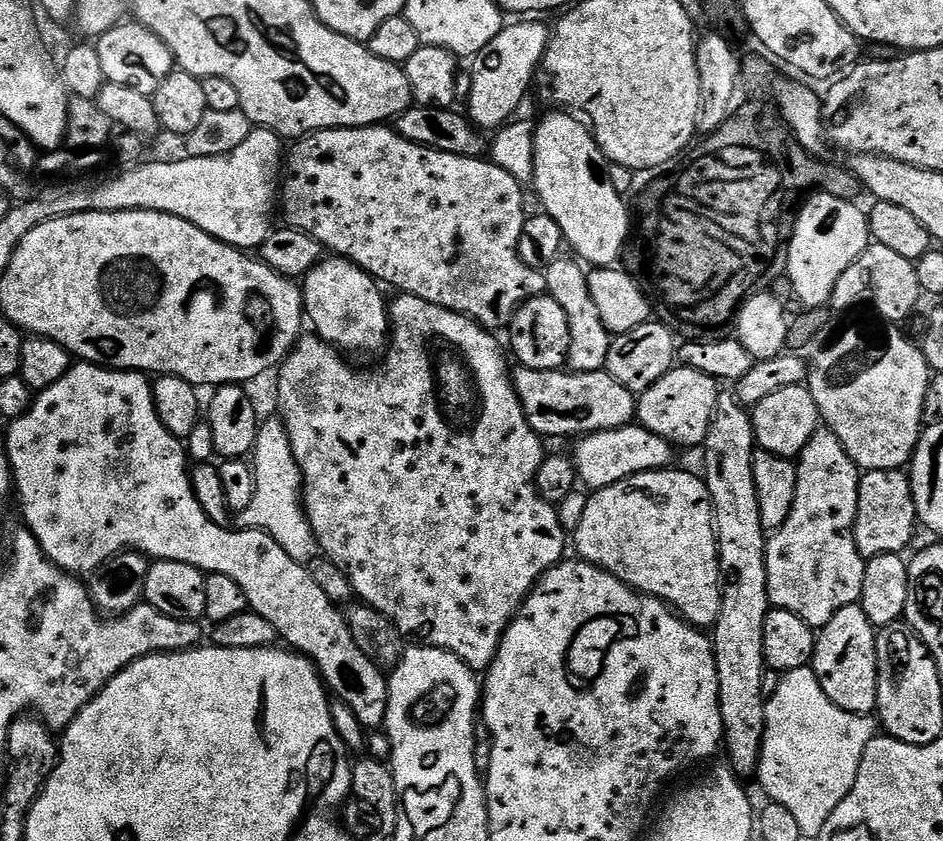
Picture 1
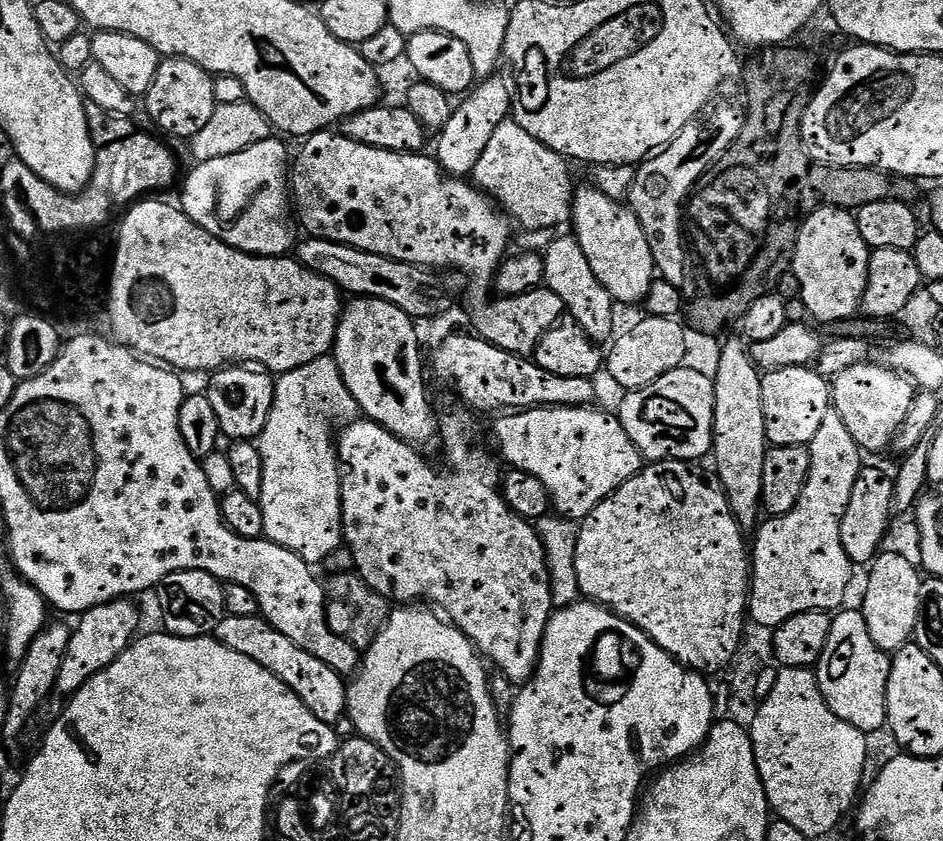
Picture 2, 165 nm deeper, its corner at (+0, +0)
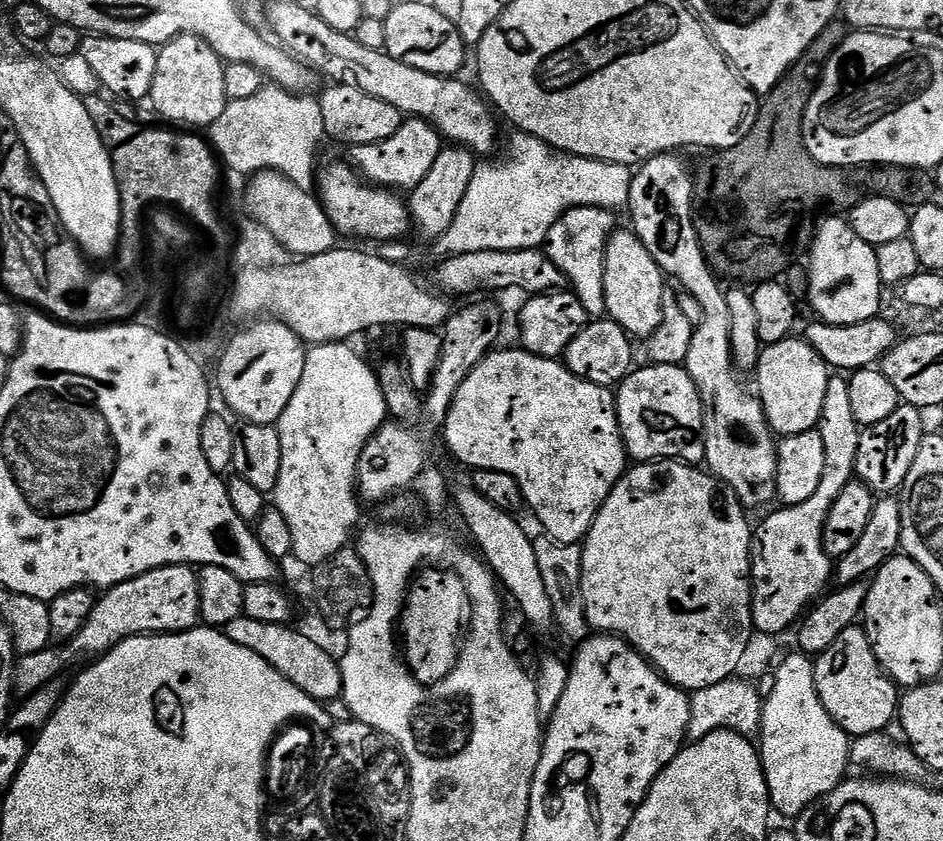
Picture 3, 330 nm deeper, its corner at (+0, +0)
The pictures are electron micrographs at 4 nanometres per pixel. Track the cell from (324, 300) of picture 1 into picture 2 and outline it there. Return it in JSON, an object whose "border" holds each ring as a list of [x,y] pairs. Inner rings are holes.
{"border":[[[357,296],[349,299],[343,305],[340,321],[336,327],[336,343],[332,345],[331,355],[334,357],[338,370],[342,374],[342,380],[346,382],[346,388],[350,390],[350,394],[354,394],[354,402],[358,402],[361,413],[367,419],[373,420],[375,424],[381,424],[386,430],[390,430],[390,434],[394,434],[399,440],[404,440],[406,443],[413,446],[425,446],[438,436],[438,416],[432,413],[432,404],[428,401],[428,388],[424,385],[424,372],[426,376],[426,360],[420,357],[420,336],[416,333],[418,327],[417,321],[411,316],[402,311],[398,306],[394,306],[390,302],[382,302],[373,296]]]}

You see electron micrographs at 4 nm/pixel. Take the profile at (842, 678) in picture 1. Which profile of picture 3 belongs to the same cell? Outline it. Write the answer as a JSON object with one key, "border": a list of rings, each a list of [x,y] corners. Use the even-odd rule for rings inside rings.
{"border":[[[853,626],[842,630],[842,634],[838,634],[838,639],[820,656],[815,657],[814,667],[818,698],[822,706],[826,706],[830,718],[834,718],[834,722],[843,732],[848,733],[849,737],[855,738],[875,732],[884,732],[888,728],[887,724],[897,719],[901,693],[898,691],[897,684],[880,667],[868,633],[863,627]]]}

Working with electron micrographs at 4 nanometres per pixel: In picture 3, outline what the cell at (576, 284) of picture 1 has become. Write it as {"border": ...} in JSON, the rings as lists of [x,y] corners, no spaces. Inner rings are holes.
{"border":[[[572,208],[551,226],[542,245],[550,262],[558,266],[572,295],[582,302],[589,318],[600,318],[608,311],[604,293],[604,255],[608,240],[617,231],[616,216],[600,208]]]}

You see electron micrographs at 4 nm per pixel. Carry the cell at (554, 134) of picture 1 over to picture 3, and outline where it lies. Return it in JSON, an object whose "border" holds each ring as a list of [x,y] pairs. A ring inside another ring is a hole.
{"border":[[[617,230],[612,233],[604,255],[604,293],[606,294],[607,315],[623,326],[629,337],[647,338],[658,328],[664,317],[664,289],[666,277],[658,262],[650,258],[650,250],[631,230]]]}

